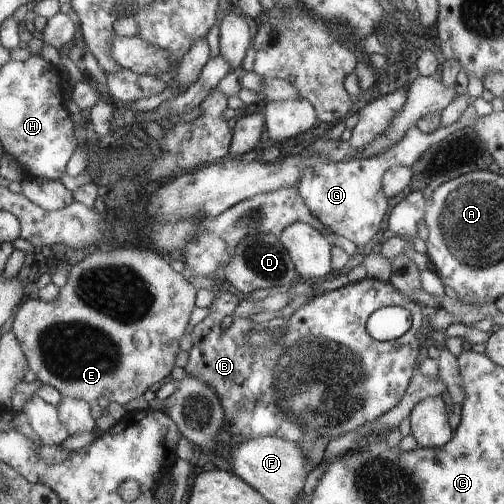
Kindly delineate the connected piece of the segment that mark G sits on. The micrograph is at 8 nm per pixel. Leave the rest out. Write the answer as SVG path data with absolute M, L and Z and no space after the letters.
M470 106L466 110L466 114L456 122L456 124L450 124L448 126L440 127L435 133L426 134L420 127L416 126L405 136L402 142L399 142L394 148L391 148L388 152L371 159L354 159L341 163L320 163L310 167L307 170L306 176L299 184L300 192L303 197L307 199L307 203L311 211L323 222L326 227L329 227L336 234L345 236L358 245L360 250L364 250L364 246L371 244L373 241L379 239L378 232L384 228L384 222L388 218L390 213L390 200L389 196L384 190L384 177L386 173L394 167L404 165L407 167L413 167L421 156L427 150L430 150L434 144L442 142L446 137L449 137L454 132L459 131L473 125L479 116L476 113L474 106Z

